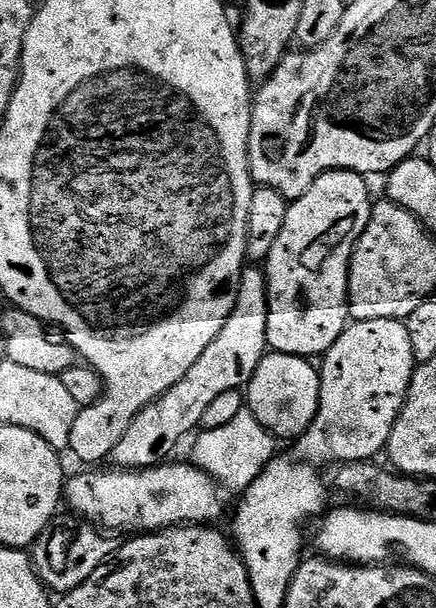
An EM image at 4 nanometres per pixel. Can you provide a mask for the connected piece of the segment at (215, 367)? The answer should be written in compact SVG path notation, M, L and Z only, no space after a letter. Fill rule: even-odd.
M243 267L236 294L236 306L222 326L216 338L208 342L208 348L196 364L172 390L168 390L158 400L154 400L122 432L120 442L110 451L109 463L118 470L141 470L157 468L167 463L178 448L178 443L201 425L204 413L219 394L226 394L233 388L242 390L249 384L256 366L260 366L262 357L267 355L268 345L268 294L266 293L266 274L261 267Z

